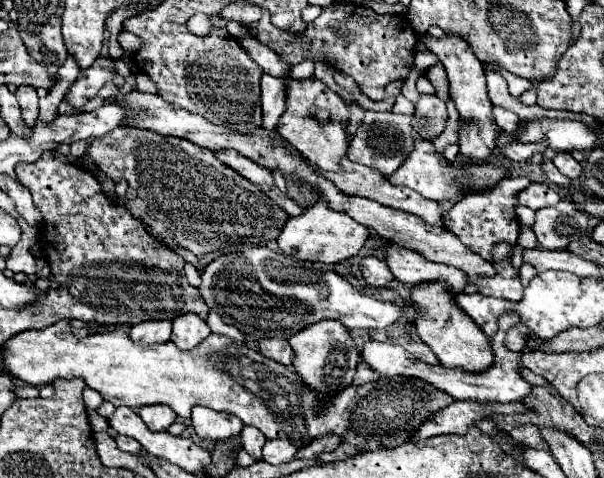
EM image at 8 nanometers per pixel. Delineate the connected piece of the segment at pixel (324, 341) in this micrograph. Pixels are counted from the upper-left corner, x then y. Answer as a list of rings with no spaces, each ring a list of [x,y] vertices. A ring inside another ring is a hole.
[[[323,319],[319,323],[313,323],[289,337],[289,345],[295,351],[293,367],[303,377],[303,381],[321,395],[329,397],[331,393],[337,393],[341,387],[351,385],[359,363],[359,351],[355,347],[353,337],[349,335],[349,329],[341,321]]]

